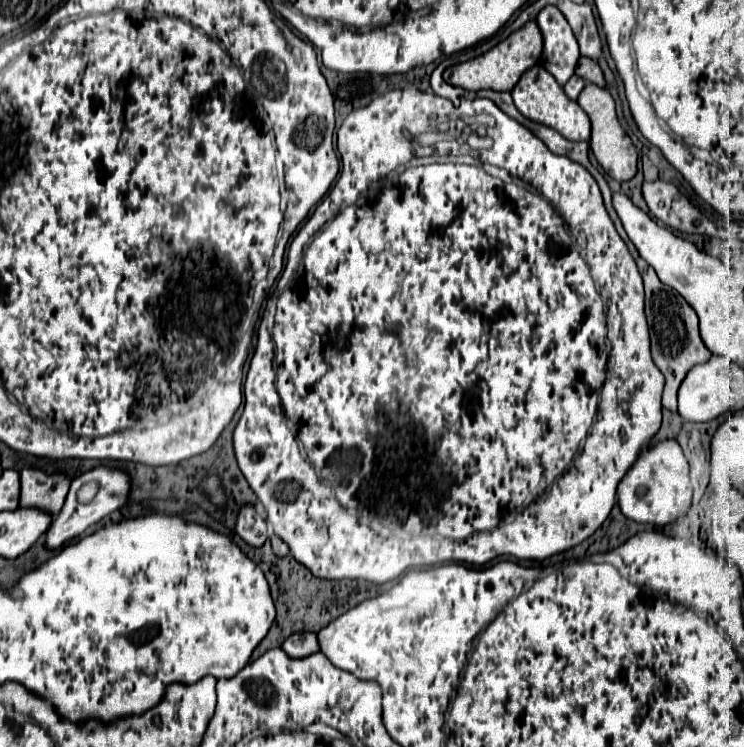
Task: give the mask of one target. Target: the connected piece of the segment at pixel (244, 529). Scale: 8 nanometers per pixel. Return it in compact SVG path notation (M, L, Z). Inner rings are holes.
M252 505L242 507L238 521L236 521L236 533L252 547L262 547L268 539L268 525L260 511Z

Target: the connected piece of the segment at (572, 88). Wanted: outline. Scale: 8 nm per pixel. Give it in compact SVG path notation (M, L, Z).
M572 75L572 77L570 77L570 81L564 85L564 91L566 91L566 95L568 95L570 99L576 99L576 97L580 95L580 91L584 89L584 85L586 85L586 81L584 81L582 77Z

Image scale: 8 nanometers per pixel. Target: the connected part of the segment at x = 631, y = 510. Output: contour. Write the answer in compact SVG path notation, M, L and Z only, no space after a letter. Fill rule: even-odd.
M674 439L662 441L646 453L640 453L618 487L618 503L622 513L636 523L654 525L668 525L678 517L684 517L692 507L692 483L688 469L688 461Z

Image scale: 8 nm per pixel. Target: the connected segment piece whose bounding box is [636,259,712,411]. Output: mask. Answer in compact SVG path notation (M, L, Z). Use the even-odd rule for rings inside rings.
M636 259L636 265L640 269L640 275L644 279L644 289L646 289L646 317L648 317L650 339L652 339L652 359L654 359L656 367L662 371L662 375L666 377L662 405L670 411L676 411L676 393L678 393L678 387L682 385L686 373L694 365L706 363L712 357L712 353L700 337L698 315L688 305L688 301L684 297L680 297L672 287L664 285L658 279L656 271L644 259Z

